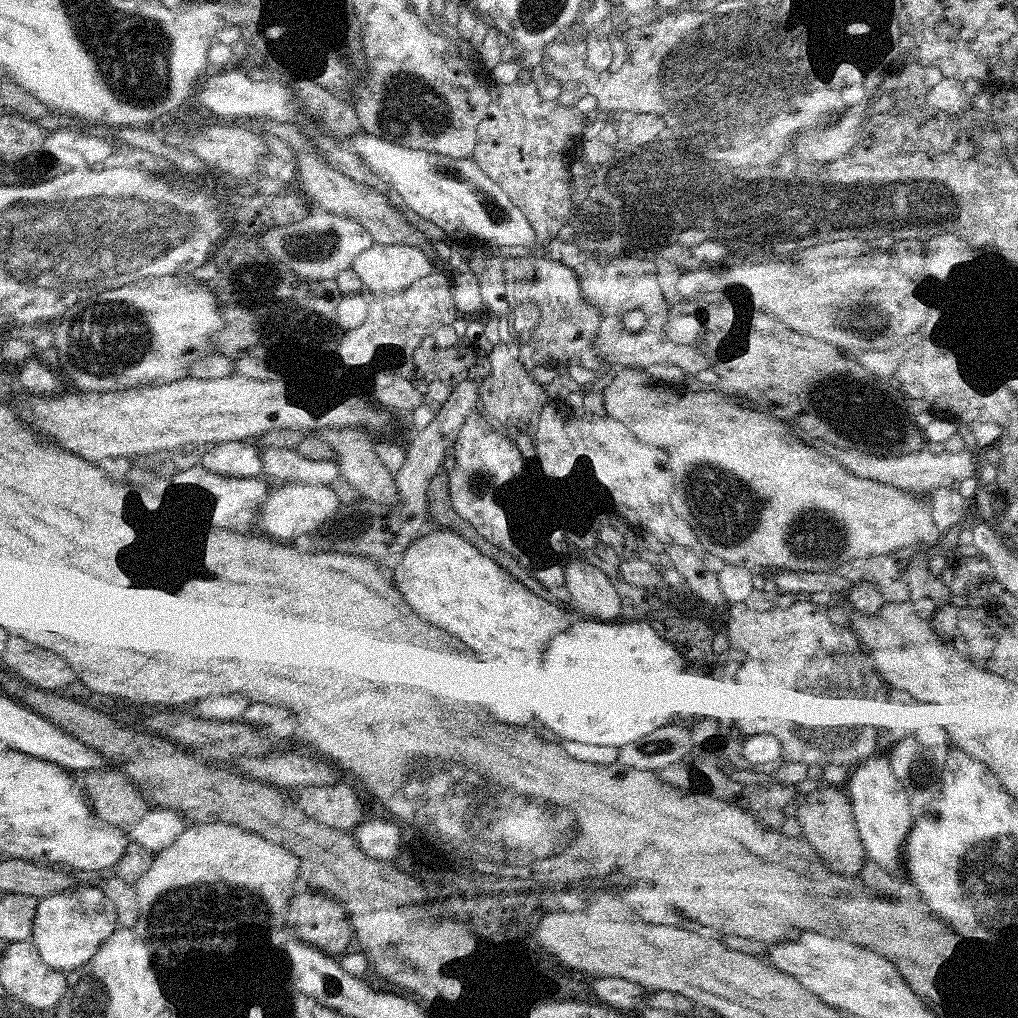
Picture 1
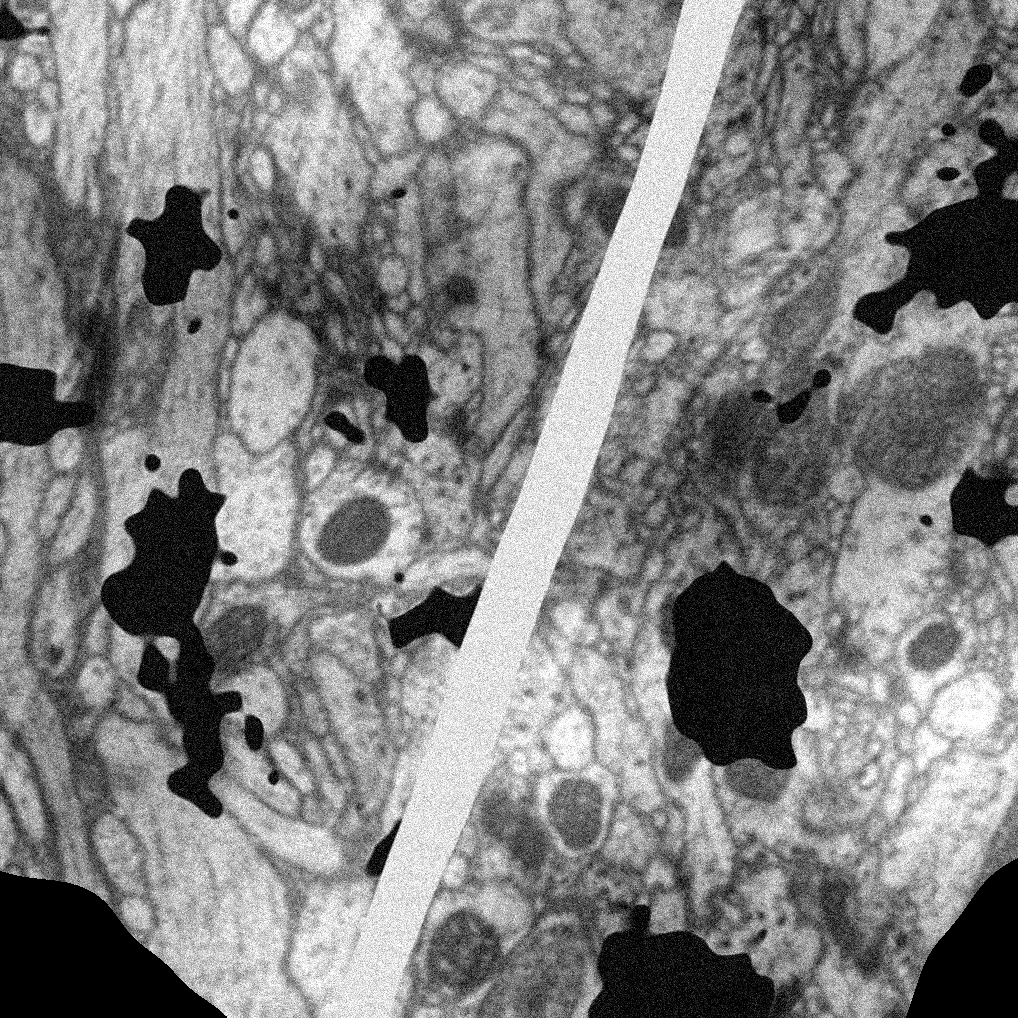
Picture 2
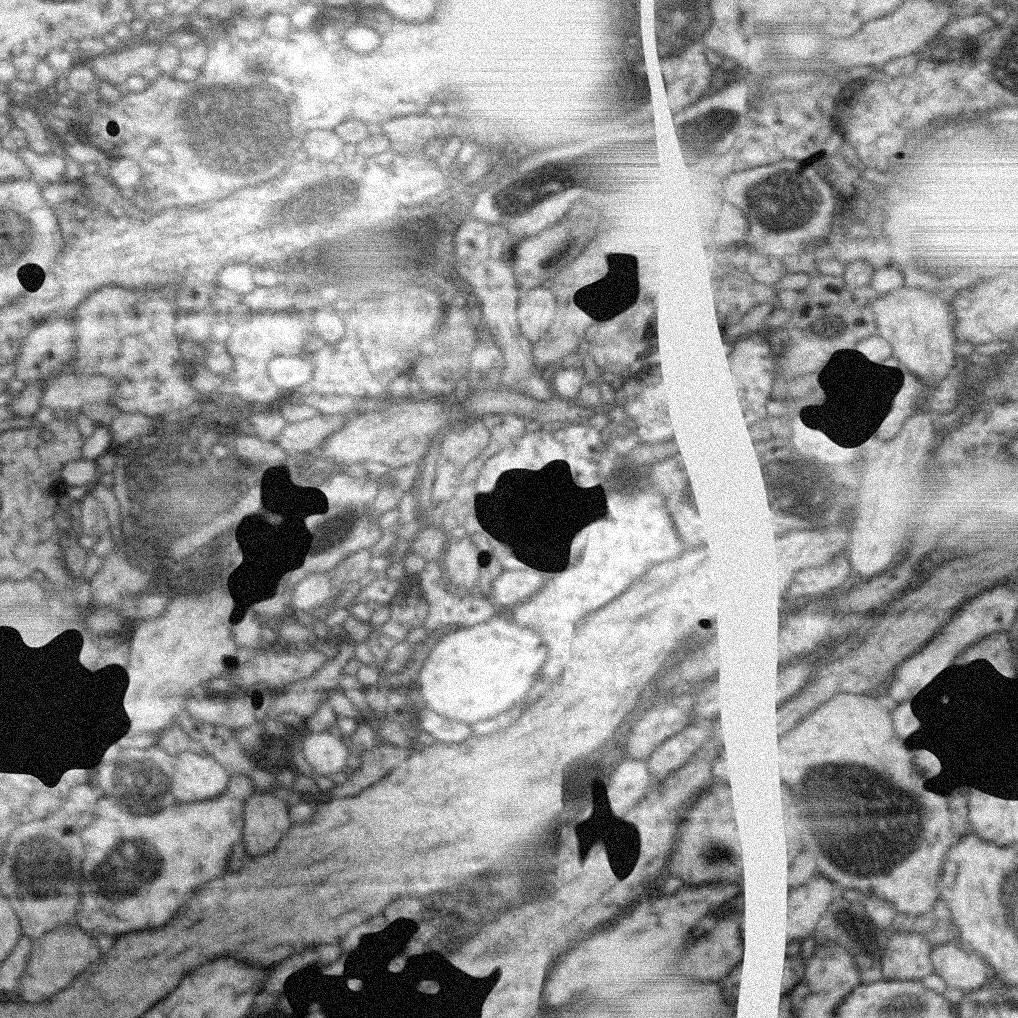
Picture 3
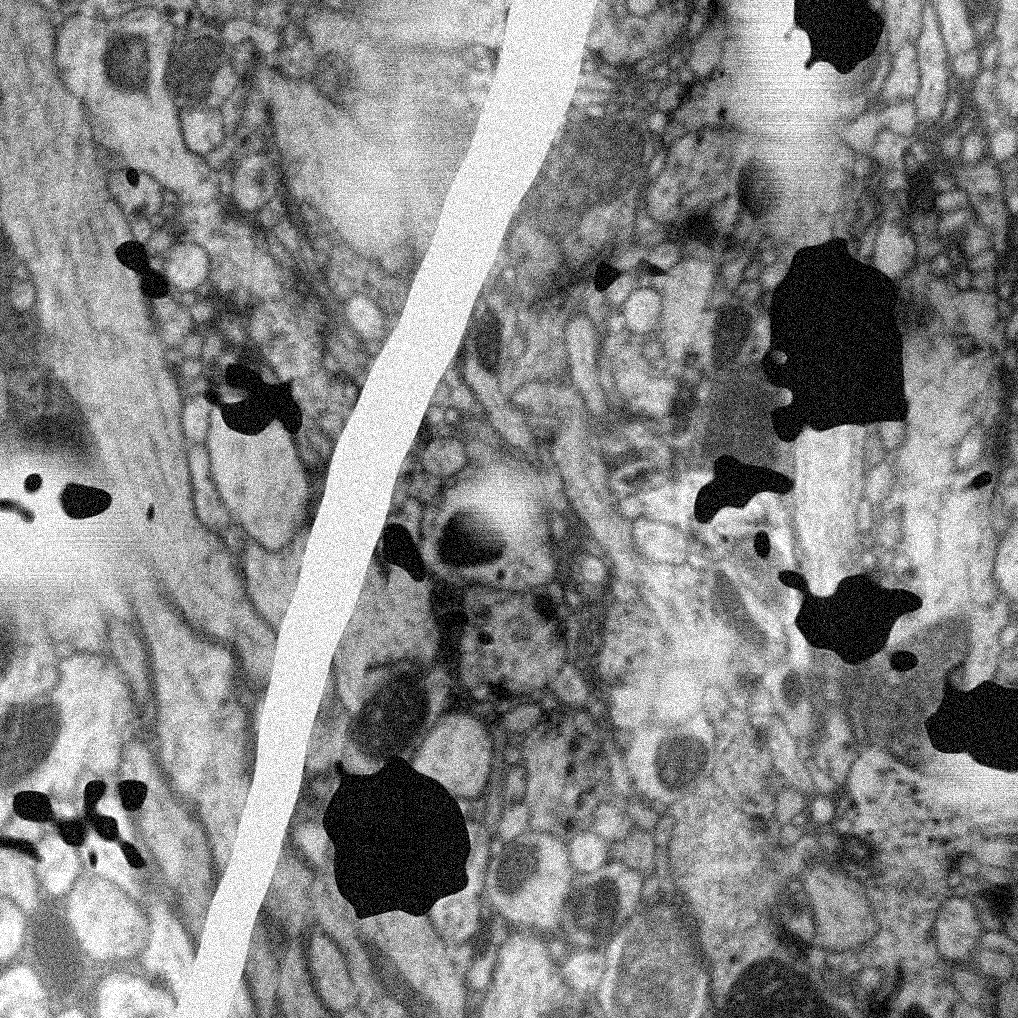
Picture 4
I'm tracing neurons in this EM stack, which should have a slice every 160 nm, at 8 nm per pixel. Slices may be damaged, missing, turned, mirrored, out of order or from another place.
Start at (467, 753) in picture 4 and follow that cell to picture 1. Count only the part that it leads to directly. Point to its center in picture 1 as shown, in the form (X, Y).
(293, 511)

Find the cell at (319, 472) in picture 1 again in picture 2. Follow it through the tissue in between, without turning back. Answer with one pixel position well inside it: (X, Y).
(334, 791)

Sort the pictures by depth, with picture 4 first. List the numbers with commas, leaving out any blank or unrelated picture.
4, 3, 2, 1

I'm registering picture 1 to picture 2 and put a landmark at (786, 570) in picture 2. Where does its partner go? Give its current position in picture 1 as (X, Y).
(558, 150)

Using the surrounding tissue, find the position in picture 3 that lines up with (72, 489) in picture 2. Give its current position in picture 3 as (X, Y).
(666, 732)

